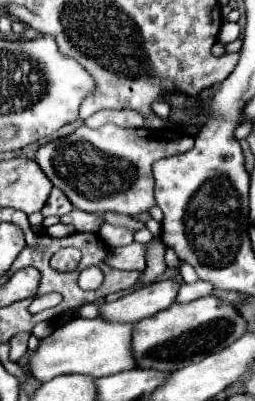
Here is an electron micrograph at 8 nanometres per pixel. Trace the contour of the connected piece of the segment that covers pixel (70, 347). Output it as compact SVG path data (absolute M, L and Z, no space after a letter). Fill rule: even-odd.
M103 316L93 320L73 318L65 326L55 328L47 338L41 340L39 348L33 352L29 360L31 376L39 382L49 382L61 374L91 374L91 376L109 376L123 370L133 370L137 366L131 346L133 324L127 322L109 322ZM93 372L109 372L109 374L93 374Z

